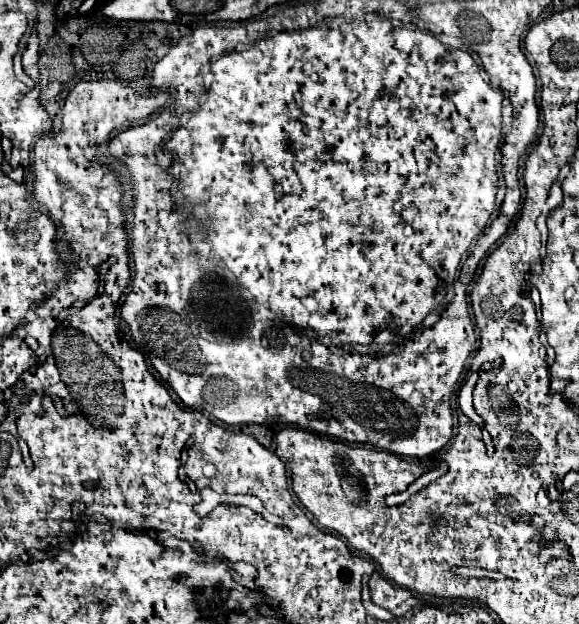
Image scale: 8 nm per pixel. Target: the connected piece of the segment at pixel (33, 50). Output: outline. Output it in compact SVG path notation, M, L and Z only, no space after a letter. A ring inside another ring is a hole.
M35 28L32 30L31 35L28 38L27 46L23 52L22 62L24 71L32 76L34 80L39 79L39 39Z

